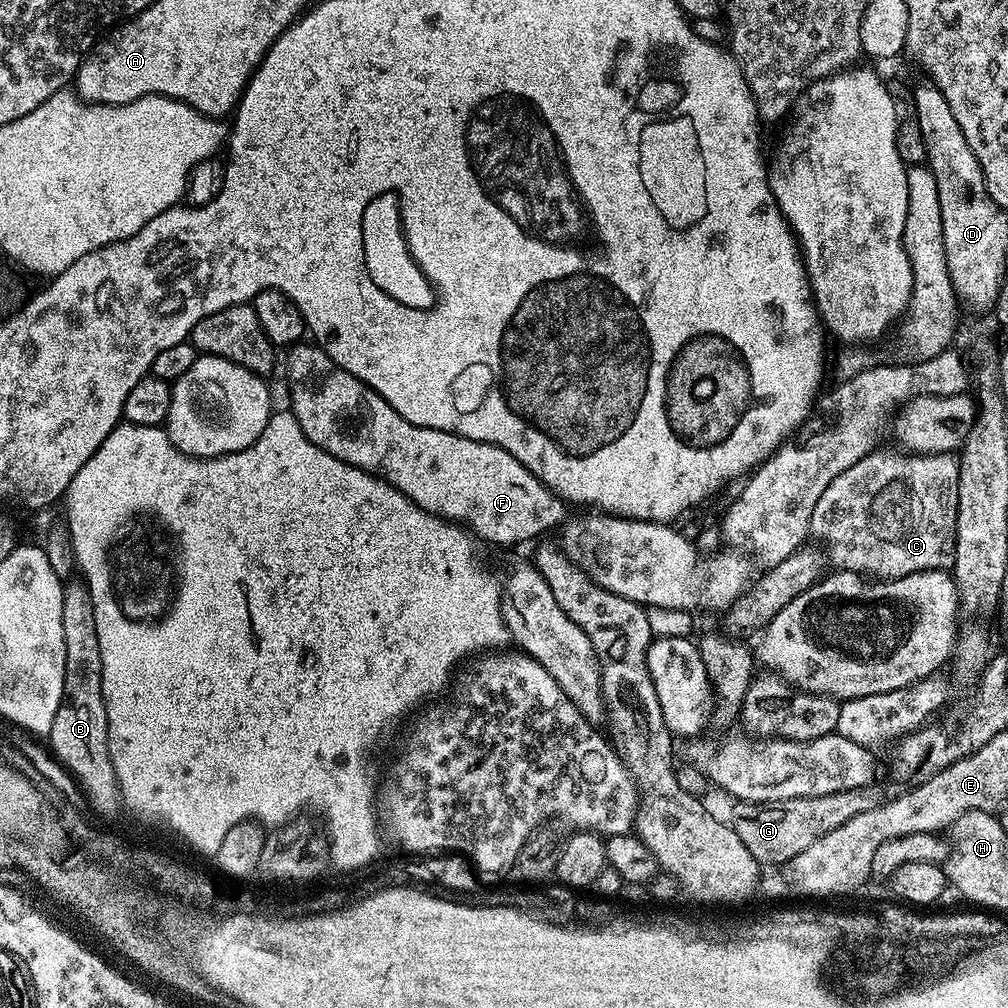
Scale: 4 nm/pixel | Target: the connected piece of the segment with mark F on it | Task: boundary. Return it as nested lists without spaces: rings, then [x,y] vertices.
[[[301,342],[288,354],[288,388],[292,391],[290,411],[296,415],[296,421],[310,442],[350,466],[387,480],[422,510],[467,526],[481,541],[489,540],[492,544],[535,541],[551,533],[548,532],[551,528],[559,529],[569,519],[569,505],[551,492],[535,474],[526,470],[526,466],[522,466],[514,454],[453,432],[412,424],[410,420],[402,418],[402,414],[398,414],[398,410],[394,410],[386,398],[354,378],[354,374],[337,368],[336,363],[315,343]]]

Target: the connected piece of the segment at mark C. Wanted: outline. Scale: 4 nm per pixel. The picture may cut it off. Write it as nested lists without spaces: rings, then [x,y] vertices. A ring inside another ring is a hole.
[[[874,450],[866,458],[862,458],[858,462],[854,462],[854,466],[850,466],[850,470],[842,470],[842,474],[838,474],[838,478],[834,478],[834,482],[827,486],[822,496],[818,499],[817,506],[814,507],[811,535],[813,537],[821,536],[824,540],[829,540],[827,556],[831,563],[837,569],[845,572],[859,572],[868,578],[879,578],[881,580],[897,580],[911,572],[929,572],[935,568],[948,570],[953,567],[953,552],[955,550],[956,530],[957,530],[957,482],[955,480],[956,466],[955,463],[948,462],[947,457],[937,456],[918,456],[915,454],[905,454],[897,452],[880,452]]]

